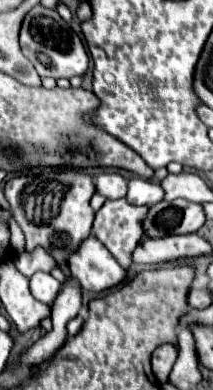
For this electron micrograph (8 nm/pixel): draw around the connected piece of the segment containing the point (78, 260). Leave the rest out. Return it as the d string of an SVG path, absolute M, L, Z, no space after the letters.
M90 235L82 247L68 259L72 275L80 281L82 289L90 293L102 293L120 285L126 279L126 271L118 267L118 261L94 235Z

